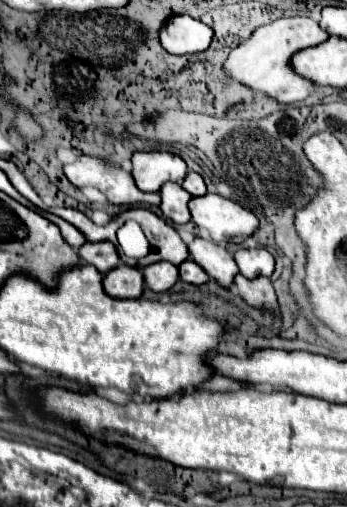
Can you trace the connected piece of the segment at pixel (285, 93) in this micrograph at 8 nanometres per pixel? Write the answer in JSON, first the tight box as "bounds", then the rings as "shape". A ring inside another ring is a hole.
{"bounds":[223,16,329,106],"shape":[[[293,16],[293,18],[279,18],[271,24],[255,28],[253,36],[241,42],[235,50],[229,52],[225,64],[223,64],[223,74],[229,80],[235,80],[251,90],[263,92],[265,96],[273,98],[277,104],[287,106],[295,102],[303,102],[309,96],[309,82],[301,76],[297,76],[289,68],[289,56],[297,52],[299,48],[309,48],[325,42],[329,36],[319,28],[319,24],[311,18],[303,16]]]}

